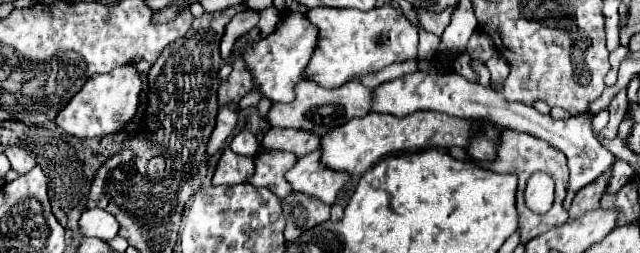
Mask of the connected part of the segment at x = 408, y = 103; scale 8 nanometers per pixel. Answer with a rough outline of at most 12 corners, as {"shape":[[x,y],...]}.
{"shape":[[459,73],[373,89],[371,111],[439,111],[535,135],[565,153],[569,191],[611,169],[595,113],[555,121]]}

